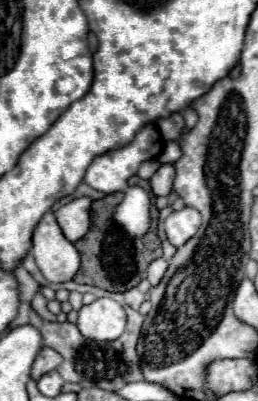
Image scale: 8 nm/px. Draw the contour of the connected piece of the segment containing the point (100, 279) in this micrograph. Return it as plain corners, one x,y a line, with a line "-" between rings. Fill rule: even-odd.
112,193
112,195
106,195
106,199
100,199
100,201
94,201
92,203
92,209
90,209
90,215
92,215
92,223
94,223
94,231
96,231
96,237
100,241
100,253
98,253
98,263
90,263
86,267
86,243
80,243
80,255
84,255
84,265
82,265
82,273
76,275
76,281
84,281
84,283
90,283
90,285
98,285
106,291
128,291
132,287
136,287
144,277
146,277
146,269
148,265
162,257
162,245
160,245
160,239
156,235
156,221
158,219
152,219
152,229
150,233
144,237
144,239
132,239
130,235
124,235
124,231
120,231
120,227
116,227
112,223
112,211
116,209
116,205
120,203
122,199
122,193

